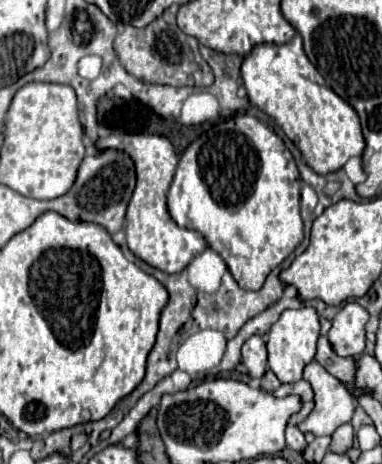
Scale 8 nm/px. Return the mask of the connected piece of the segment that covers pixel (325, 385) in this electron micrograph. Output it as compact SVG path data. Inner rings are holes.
M310 362L304 368L304 380L308 380L314 390L314 408L308 418L298 424L300 432L326 436L344 422L350 422L356 402L340 380L336 380L316 362Z

